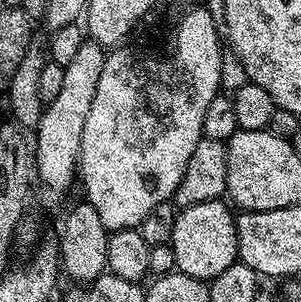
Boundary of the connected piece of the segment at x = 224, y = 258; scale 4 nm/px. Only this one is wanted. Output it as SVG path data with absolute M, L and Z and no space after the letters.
M221 199L180 208L171 246L175 253L177 270L187 277L195 277L202 281L219 277L223 269L238 262L237 220L234 212Z

